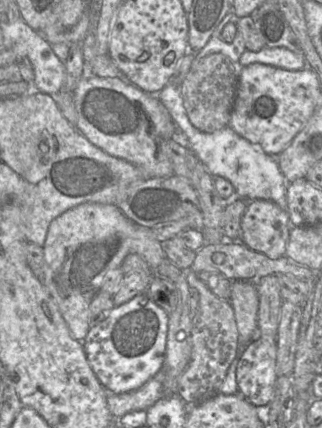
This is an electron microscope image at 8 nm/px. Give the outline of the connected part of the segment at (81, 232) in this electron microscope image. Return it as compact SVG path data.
M82 203L55 218L49 226L44 251L44 272L42 284L55 299L74 339L83 342L91 328L90 304L100 291L106 274L121 266L129 254L138 254L147 264L156 270L166 254L153 235L152 230L136 225L113 204Z

